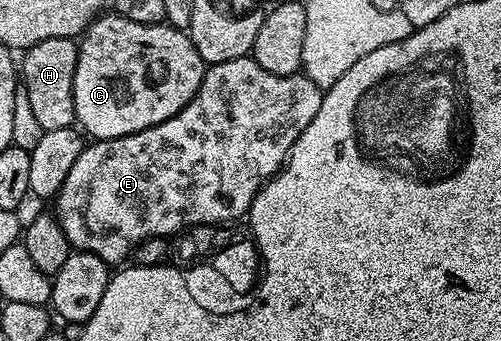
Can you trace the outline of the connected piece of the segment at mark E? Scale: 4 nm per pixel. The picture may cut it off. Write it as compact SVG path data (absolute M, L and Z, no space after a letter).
M241 56L240 58L232 58L228 62L209 65L206 73L202 75L202 81L196 90L196 94L172 118L168 118L151 128L145 128L120 138L94 140L91 143L91 148L90 145L83 147L80 158L76 158L72 170L68 170L68 178L64 178L62 188L56 197L56 203L58 203L56 215L64 234L68 238L71 249L96 254L96 258L100 258L106 264L118 266L123 263L121 260L125 256L127 259L133 253L135 246L153 236L170 238L173 232L180 231L179 233L181 233L183 230L189 230L195 226L204 224L226 226L234 222L230 220L238 220L241 216L243 219L249 213L258 189L271 176L276 175L282 165L286 163L286 157L290 154L290 147L296 142L296 138L300 138L304 126L308 126L308 122L312 122L312 118L316 118L316 110L320 110L322 94L323 89L317 88L306 75L281 76L280 74L271 74L250 56Z

